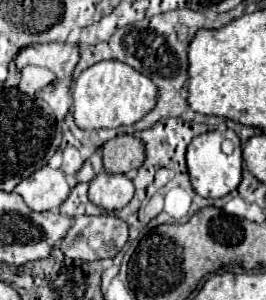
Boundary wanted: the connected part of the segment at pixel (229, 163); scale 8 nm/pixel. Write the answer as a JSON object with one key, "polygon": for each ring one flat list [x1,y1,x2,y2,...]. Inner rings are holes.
{"polygon":[[227,129,226,133,228,133,227,136,224,136,224,132,212,130,212,132,200,134,190,142,190,146,186,150,188,174,190,174,194,190,200,196,222,198,222,196,230,194,232,190,236,190,240,180,242,180,242,146,240,139,231,129]]}

